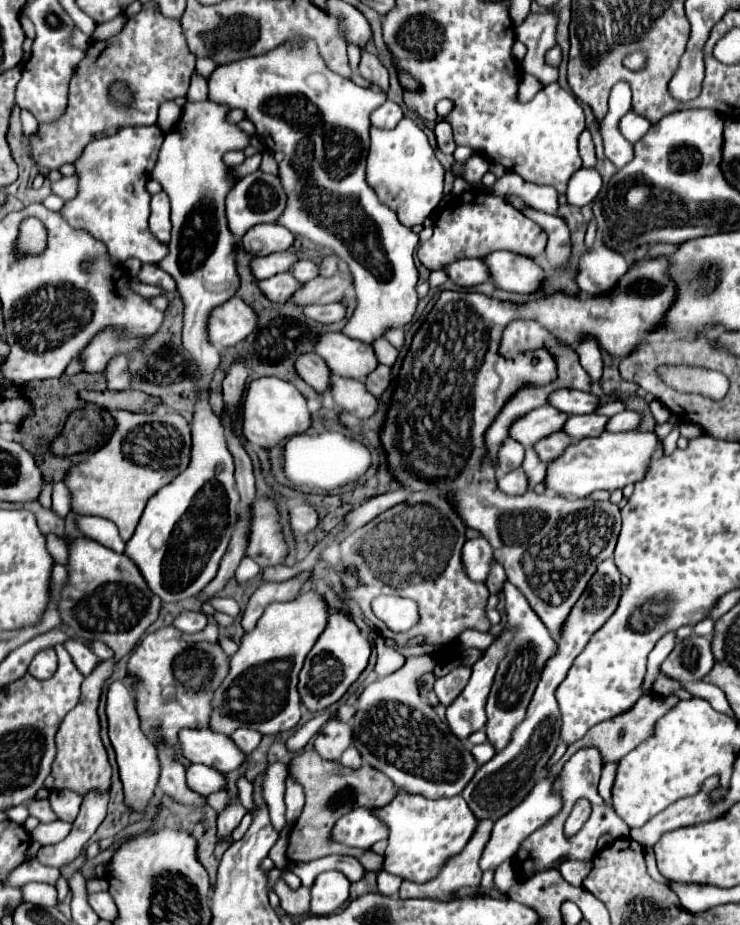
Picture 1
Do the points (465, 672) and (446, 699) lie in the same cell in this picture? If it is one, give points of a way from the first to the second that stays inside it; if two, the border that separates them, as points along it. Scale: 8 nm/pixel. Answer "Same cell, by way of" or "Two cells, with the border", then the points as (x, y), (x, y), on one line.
Same cell, by way of (457, 687)

